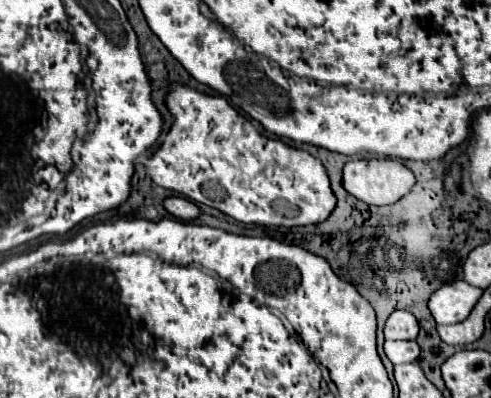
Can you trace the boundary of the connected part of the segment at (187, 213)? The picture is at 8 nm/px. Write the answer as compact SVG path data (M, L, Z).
M169 197L169 199L165 199L165 209L169 213L173 213L175 217L187 219L187 221L197 219L201 215L201 209L193 201L189 201L185 197Z

